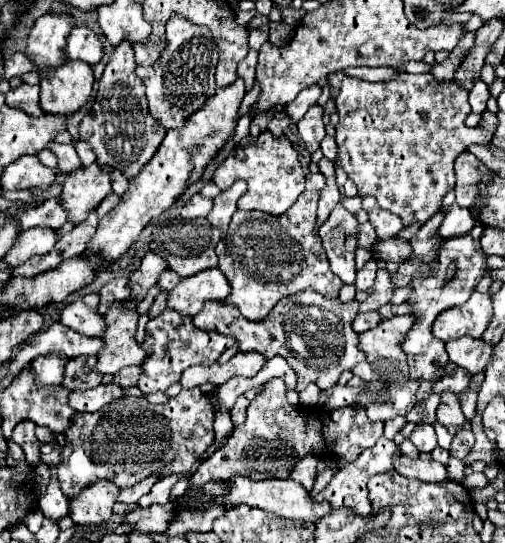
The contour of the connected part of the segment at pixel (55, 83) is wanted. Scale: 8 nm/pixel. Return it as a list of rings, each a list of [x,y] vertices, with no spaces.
[[[67,60],[63,66],[41,72],[41,110],[71,116],[91,96],[93,70],[85,62]]]

